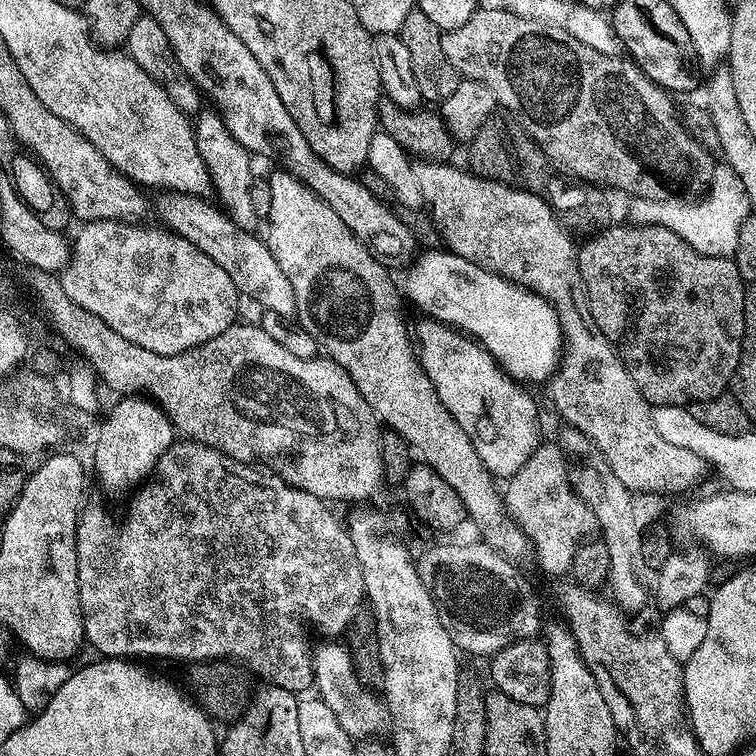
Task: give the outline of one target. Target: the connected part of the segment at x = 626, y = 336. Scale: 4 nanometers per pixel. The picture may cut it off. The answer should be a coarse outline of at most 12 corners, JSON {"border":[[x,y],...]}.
{"border":[[609,226],[576,254],[598,330],[653,406],[725,395],[735,259]]}

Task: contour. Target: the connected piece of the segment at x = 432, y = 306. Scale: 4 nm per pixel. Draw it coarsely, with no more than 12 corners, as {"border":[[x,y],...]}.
{"border":[[447,250],[407,269],[425,317],[483,346],[517,382],[562,355],[538,294]]}

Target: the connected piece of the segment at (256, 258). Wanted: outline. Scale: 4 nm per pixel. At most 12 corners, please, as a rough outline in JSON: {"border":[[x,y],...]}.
{"border":[[161,193],[176,235],[225,270],[241,297],[293,317],[294,290],[267,243],[219,205]]}

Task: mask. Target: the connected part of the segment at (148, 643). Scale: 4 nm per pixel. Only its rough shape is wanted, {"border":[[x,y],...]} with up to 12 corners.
{"border":[[176,442],[76,522],[101,657],[312,684],[366,600],[314,494]]}

